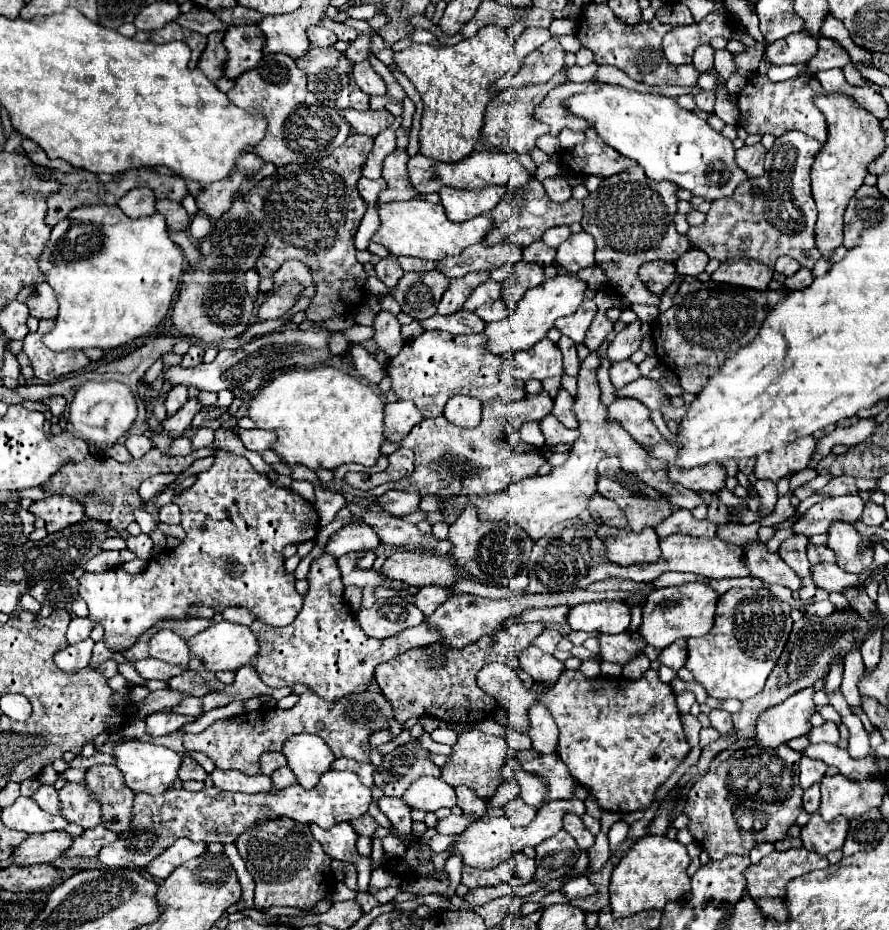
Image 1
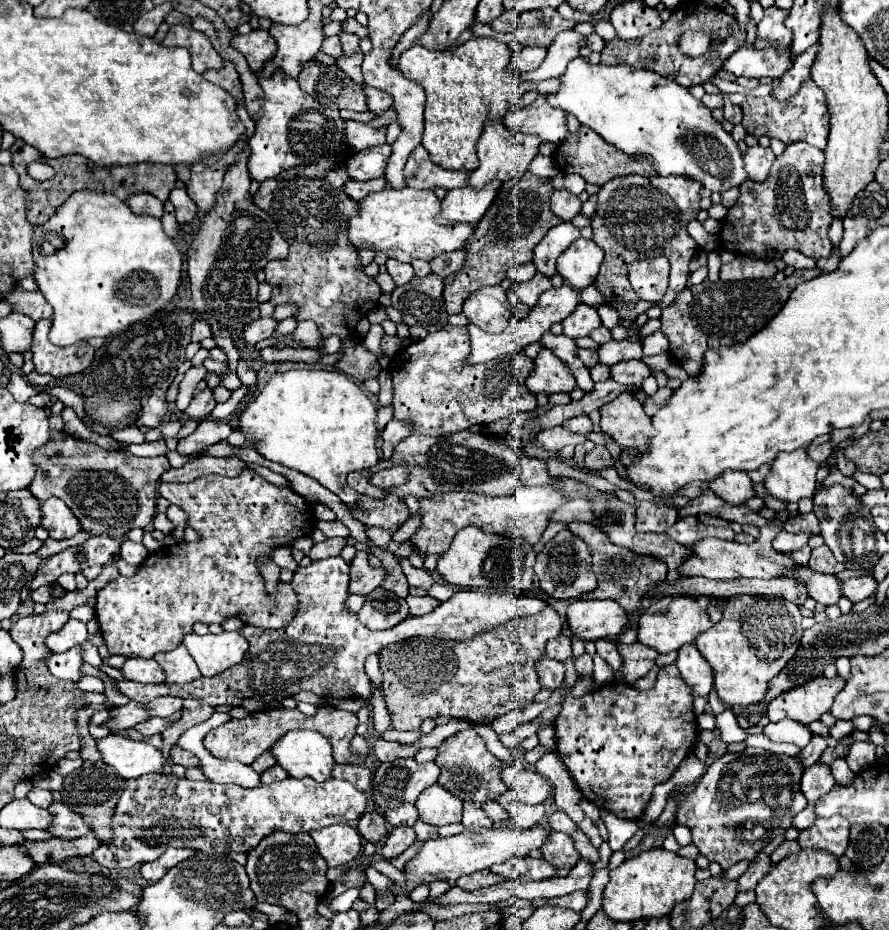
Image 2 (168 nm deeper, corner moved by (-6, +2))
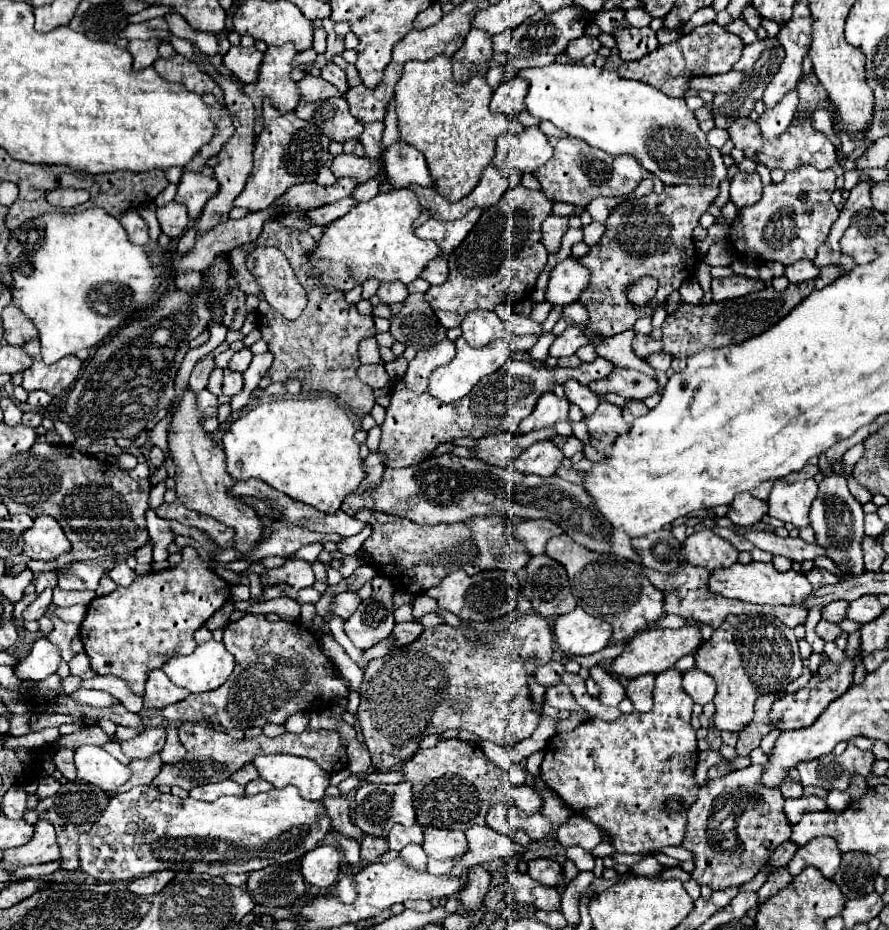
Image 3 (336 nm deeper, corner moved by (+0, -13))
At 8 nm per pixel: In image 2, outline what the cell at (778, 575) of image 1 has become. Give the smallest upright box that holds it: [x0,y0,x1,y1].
[785,566,843,606]

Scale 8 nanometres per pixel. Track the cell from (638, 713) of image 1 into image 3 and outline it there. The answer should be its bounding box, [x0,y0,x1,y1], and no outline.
[541,669,699,853]

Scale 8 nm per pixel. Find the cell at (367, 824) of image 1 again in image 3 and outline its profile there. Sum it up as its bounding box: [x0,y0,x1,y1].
[361,837,389,863]

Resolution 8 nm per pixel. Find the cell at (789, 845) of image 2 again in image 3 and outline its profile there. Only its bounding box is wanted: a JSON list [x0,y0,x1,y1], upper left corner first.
[757,869,791,903]

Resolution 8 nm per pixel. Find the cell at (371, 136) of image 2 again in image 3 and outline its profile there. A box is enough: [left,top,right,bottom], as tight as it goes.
[331,155,381,183]

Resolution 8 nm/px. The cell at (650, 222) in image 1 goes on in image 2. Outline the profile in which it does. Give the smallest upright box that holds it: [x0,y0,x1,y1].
[591,174,701,320]

